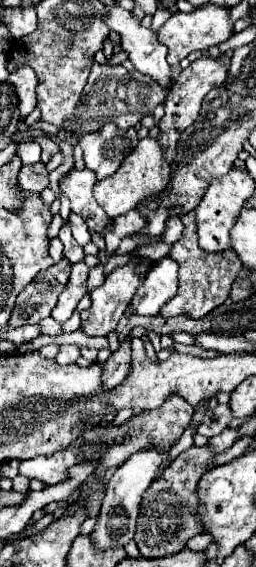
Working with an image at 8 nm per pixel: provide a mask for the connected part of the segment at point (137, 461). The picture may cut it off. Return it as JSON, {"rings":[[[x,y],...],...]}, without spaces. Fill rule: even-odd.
{"rings":[[[145,447],[137,453],[133,453],[121,467],[117,467],[117,471],[113,473],[113,477],[107,483],[107,491],[105,491],[105,499],[99,511],[99,521],[93,527],[93,543],[99,549],[105,547],[113,547],[113,545],[127,545],[127,541],[133,539],[135,533],[135,519],[139,513],[139,503],[143,493],[147,491],[147,487],[155,481],[161,465],[169,459],[169,451],[161,451],[161,447]]]}

